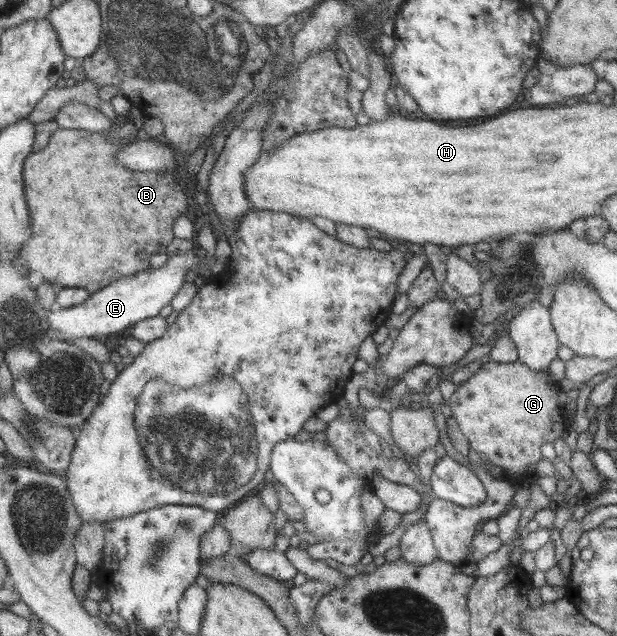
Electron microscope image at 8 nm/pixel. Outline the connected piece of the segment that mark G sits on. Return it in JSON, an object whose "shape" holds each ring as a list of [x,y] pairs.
{"shape":[[[515,359],[512,363],[496,363],[489,360],[482,365],[467,381],[456,386],[456,390],[446,401],[451,409],[451,417],[469,443],[469,449],[488,459],[491,464],[501,468],[502,475],[511,482],[527,480],[527,467],[536,467],[542,459],[540,448],[546,442],[560,438],[568,427],[565,411],[557,401],[558,380],[553,369],[532,371]]]}

